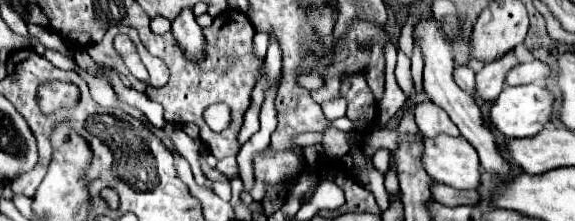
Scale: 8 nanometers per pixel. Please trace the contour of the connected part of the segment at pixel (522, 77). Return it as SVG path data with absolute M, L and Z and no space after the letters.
M539 60L527 62L527 64L519 64L515 68L511 68L505 76L505 84L507 86L521 86L521 84L531 84L531 82L545 82L553 72L549 70L549 66L545 66Z

